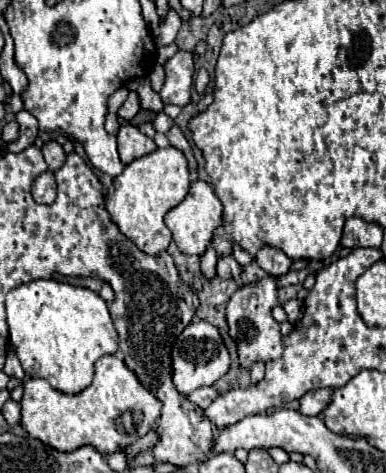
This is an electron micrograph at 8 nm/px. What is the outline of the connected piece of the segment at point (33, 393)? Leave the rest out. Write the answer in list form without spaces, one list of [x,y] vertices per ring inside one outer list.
[[[102,356],[94,366],[92,384],[78,394],[54,390],[44,378],[26,380],[20,400],[20,424],[32,438],[58,452],[72,452],[84,444],[92,444],[98,452],[110,454],[134,444],[150,432],[160,418],[160,406],[160,400],[138,382],[134,372],[128,370],[120,358]]]

